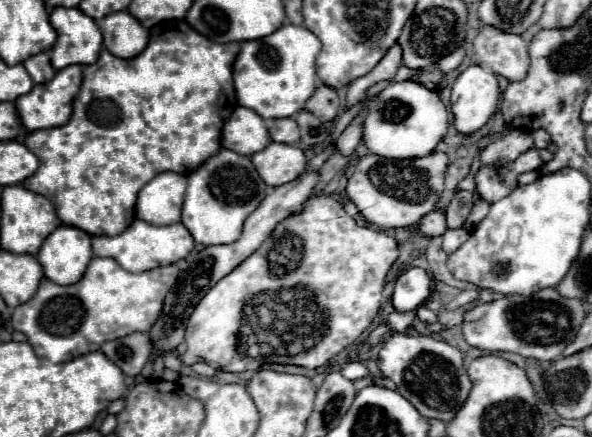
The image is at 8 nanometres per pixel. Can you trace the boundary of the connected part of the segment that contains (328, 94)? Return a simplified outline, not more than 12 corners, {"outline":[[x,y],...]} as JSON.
{"outline":[[318,85],[304,103],[326,123],[338,115],[340,99],[332,87]]}

